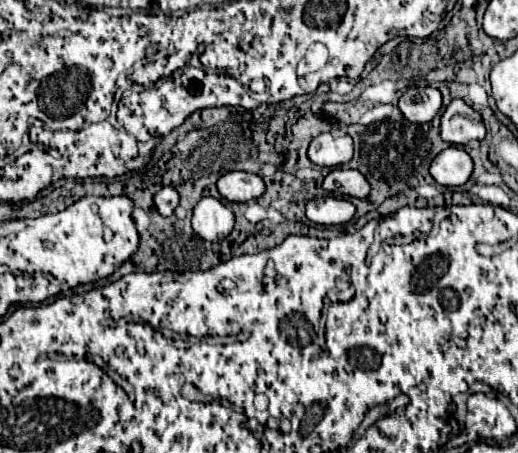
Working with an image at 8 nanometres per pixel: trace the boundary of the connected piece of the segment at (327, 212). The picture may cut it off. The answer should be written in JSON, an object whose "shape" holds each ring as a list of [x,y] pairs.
{"shape":[[[325,196],[313,198],[307,202],[305,216],[315,224],[343,224],[349,222],[355,214],[355,206],[345,198]]]}

